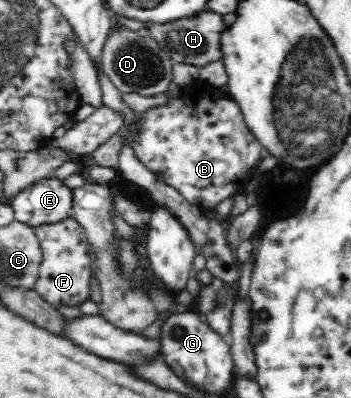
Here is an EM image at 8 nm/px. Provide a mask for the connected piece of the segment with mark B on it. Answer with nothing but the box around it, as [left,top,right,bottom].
[131,90,265,212]

